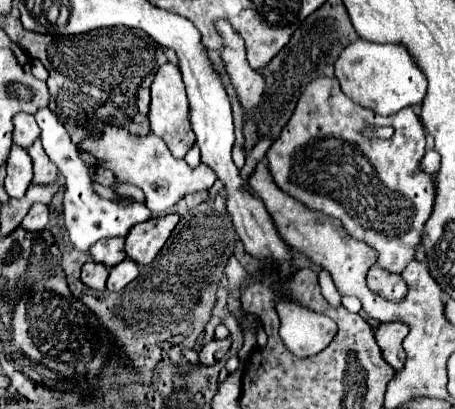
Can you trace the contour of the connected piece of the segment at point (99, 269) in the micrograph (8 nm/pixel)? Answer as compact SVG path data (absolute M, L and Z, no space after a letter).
M86 261L82 265L82 283L90 289L104 291L106 289L106 279L108 279L108 269L102 263L96 261Z

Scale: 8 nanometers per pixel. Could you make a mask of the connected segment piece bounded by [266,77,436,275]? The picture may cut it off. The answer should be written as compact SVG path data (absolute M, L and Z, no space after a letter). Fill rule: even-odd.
M318 77L306 85L302 91L296 111L292 113L288 125L280 131L280 135L270 145L268 171L274 183L290 197L296 197L308 209L340 219L344 229L358 241L370 245L376 253L376 267L386 269L390 273L402 275L406 265L414 259L416 247L422 237L422 227L432 215L434 199L436 199L436 183L434 173L424 173L420 167L420 159L424 155L424 127L420 127L418 115L412 107L406 107L394 115L382 117L372 113L354 101L348 101L340 91L336 77ZM366 125L388 125L394 127L392 139L386 141L368 141L360 135L360 129Z

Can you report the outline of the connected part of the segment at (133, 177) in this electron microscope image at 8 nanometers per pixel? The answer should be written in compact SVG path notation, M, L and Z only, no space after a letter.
M106 125L104 133L100 137L96 137L96 139L88 137L86 141L82 141L82 149L96 155L98 159L102 159L104 161L102 165L106 169L112 169L116 173L116 177L120 177L120 181L140 187L146 195L146 207L154 215L162 215L188 193L210 189L212 183L216 181L216 173L212 173L212 169L208 169L208 165L200 163L196 169L190 169L184 159L172 157L168 147L154 133L142 137L142 141L138 141L138 139L140 137L132 137L128 131L124 131L120 127Z

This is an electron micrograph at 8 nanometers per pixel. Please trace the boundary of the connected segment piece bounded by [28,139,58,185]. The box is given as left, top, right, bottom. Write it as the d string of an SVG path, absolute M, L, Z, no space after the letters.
M36 139L30 145L28 153L30 153L32 163L34 163L34 183L40 183L40 185L54 183L56 175L58 175L58 169L56 169L56 165L52 165L52 161L48 159L48 155L44 153L40 139Z

